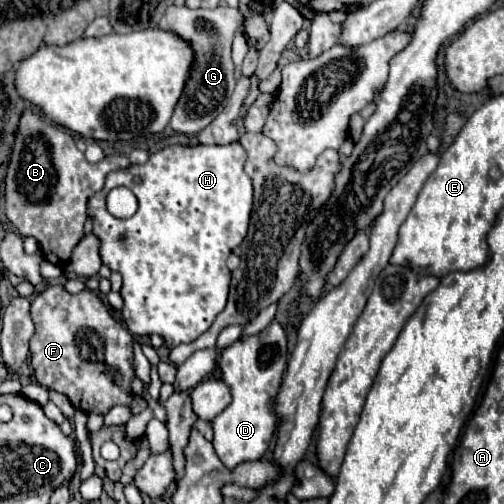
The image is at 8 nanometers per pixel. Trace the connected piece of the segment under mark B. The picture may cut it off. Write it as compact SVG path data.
M24 109L4 177L6 217L22 237L34 237L40 243L46 261L64 265L84 235L88 199L104 187L110 171L128 165L130 161L122 155L108 155L104 161L90 165L66 129L40 117L34 109Z

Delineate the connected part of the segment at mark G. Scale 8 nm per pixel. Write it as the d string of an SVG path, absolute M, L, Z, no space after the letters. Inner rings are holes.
M170 5L166 9L158 27L178 33L182 39L190 41L196 51L196 59L194 59L186 89L170 119L170 127L174 131L184 135L200 133L216 119L216 115L228 103L234 91L234 65L230 59L230 47L232 47L234 33L242 27L242 21L244 21L244 15L238 9L228 5L220 5L216 9L188 9L188 7Z

